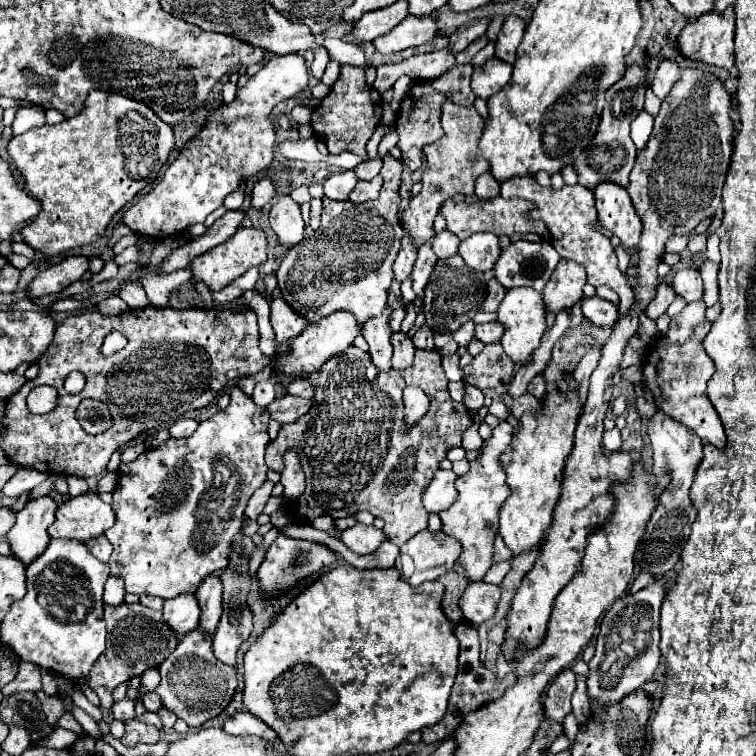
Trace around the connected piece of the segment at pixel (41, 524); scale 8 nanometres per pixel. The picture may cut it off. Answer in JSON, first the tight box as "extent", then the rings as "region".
{"extent":[6,495,56,567],"region":[[[48,495],[30,501],[22,511],[16,513],[16,523],[6,537],[12,555],[26,567],[46,551],[50,543],[48,527],[54,523],[54,513],[56,503]]]}

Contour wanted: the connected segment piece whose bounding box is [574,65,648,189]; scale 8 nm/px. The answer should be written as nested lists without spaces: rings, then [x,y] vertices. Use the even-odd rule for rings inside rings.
[[[632,65],[632,67],[628,67],[626,75],[618,83],[614,83],[614,87],[610,87],[606,91],[606,105],[604,105],[598,133],[596,133],[594,141],[590,143],[590,149],[586,149],[586,153],[582,153],[574,159],[574,167],[578,171],[580,185],[594,189],[602,181],[614,181],[622,187],[628,187],[628,183],[630,183],[628,175],[636,161],[636,147],[630,139],[630,123],[632,123],[632,117],[636,117],[638,109],[644,109],[644,91],[648,85],[646,73],[648,73],[646,67]]]

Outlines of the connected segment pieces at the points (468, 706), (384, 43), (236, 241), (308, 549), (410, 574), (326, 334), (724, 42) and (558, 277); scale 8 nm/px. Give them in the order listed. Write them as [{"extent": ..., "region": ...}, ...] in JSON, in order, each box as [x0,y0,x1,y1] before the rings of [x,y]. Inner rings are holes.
[{"extent":[422,621,506,743],"region":[[[462,621],[462,623],[456,625],[456,637],[458,637],[458,641],[460,641],[460,671],[458,671],[458,677],[456,677],[454,687],[452,687],[450,705],[448,705],[448,711],[446,711],[446,715],[442,717],[440,723],[422,729],[422,741],[424,741],[424,743],[438,743],[438,741],[444,741],[444,739],[452,737],[452,733],[456,731],[456,727],[464,721],[464,717],[466,717],[470,711],[474,711],[474,709],[486,705],[486,703],[492,701],[492,699],[498,699],[498,697],[504,693],[504,689],[506,689],[506,683],[498,681],[498,677],[496,677],[490,669],[486,669],[486,667],[480,663],[480,659],[478,659],[480,641],[478,641],[476,629],[474,629],[470,623]]]},{"extent":[372,15,436,53],"region":[[[408,15],[398,27],[384,33],[382,37],[376,37],[372,41],[374,49],[378,53],[396,53],[408,47],[424,45],[426,41],[436,37],[436,17],[414,17]]]},{"extent":[190,227,266,291],"region":[[[240,227],[234,237],[224,241],[222,245],[216,245],[214,249],[202,253],[200,257],[192,259],[190,269],[192,269],[192,281],[198,283],[202,281],[210,291],[220,291],[234,279],[238,279],[242,273],[246,273],[250,267],[258,267],[266,261],[266,235],[262,229],[256,227]]]},{"extent":[256,535,338,601],"region":[[[278,535],[276,541],[272,543],[270,551],[266,553],[264,563],[260,565],[260,569],[256,573],[258,595],[262,599],[266,599],[266,601],[276,599],[280,595],[286,595],[290,589],[304,583],[306,577],[310,577],[312,573],[318,573],[320,569],[332,565],[334,561],[338,561],[338,555],[334,551],[330,551],[326,545],[322,545],[322,543],[304,541],[304,539],[286,539],[284,535]]]},{"extent":[396,529,462,585],"region":[[[424,529],[400,547],[396,569],[408,585],[422,585],[424,581],[436,581],[438,577],[452,571],[456,559],[460,557],[460,551],[462,547],[458,541],[446,537],[446,533],[430,533]],[[404,557],[412,559],[412,567],[406,567],[402,563]]]},{"extent":[272,311,358,377],"region":[[[342,311],[342,313],[332,313],[330,317],[324,317],[318,325],[308,325],[304,329],[302,335],[298,335],[292,345],[290,345],[290,353],[286,353],[284,357],[276,359],[272,365],[274,373],[282,373],[286,377],[302,377],[302,375],[310,375],[314,371],[318,371],[328,359],[344,353],[356,339],[358,335],[358,325],[354,321],[354,315]]]},{"extent":[678,9,734,69],"region":[[[726,9],[726,13],[706,13],[696,21],[688,23],[678,35],[678,53],[692,61],[702,61],[708,65],[716,65],[722,69],[734,67],[734,9]]]},{"extent":[544,259,586,313],"region":[[[560,259],[560,265],[554,269],[550,281],[544,287],[544,305],[546,313],[560,313],[564,309],[572,309],[584,293],[582,287],[586,285],[586,271],[582,265]]]}]

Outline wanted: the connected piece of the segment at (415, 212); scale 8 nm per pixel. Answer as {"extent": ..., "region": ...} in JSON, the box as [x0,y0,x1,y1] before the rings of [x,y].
{"extent":[400,101,490,245],"region":[[[446,101],[442,107],[442,129],[444,135],[440,141],[434,141],[424,147],[426,155],[426,173],[422,175],[422,191],[410,199],[410,205],[400,213],[404,231],[412,237],[414,245],[424,245],[434,233],[434,217],[440,211],[442,201],[454,195],[474,195],[474,181],[478,175],[490,169],[490,163],[484,159],[478,141],[484,131],[484,119],[476,113],[474,107],[460,107],[452,101]]]}

